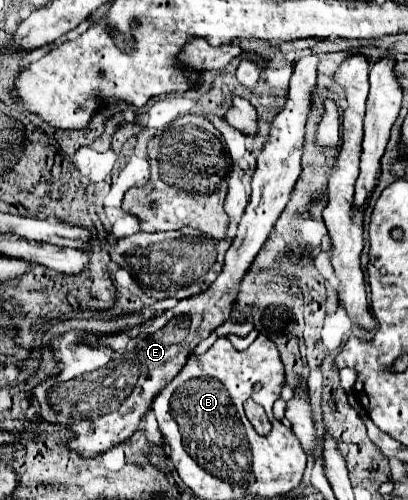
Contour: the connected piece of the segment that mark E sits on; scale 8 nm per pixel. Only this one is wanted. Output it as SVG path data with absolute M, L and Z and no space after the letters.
M307 53L293 69L285 107L271 121L269 139L257 155L257 169L251 181L251 201L239 223L237 237L225 255L225 265L217 281L207 291L181 299L177 307L163 311L139 327L131 327L115 335L69 331L67 341L55 349L55 357L63 361L63 371L39 385L33 391L31 403L37 409L49 409L47 419L51 423L77 433L77 439L69 443L73 451L93 457L107 451L111 445L129 441L137 433L145 413L151 409L157 393L181 371L181 365L185 365L197 343L227 321L245 271L267 241L299 179L305 123L315 91L315 67L315 53Z

